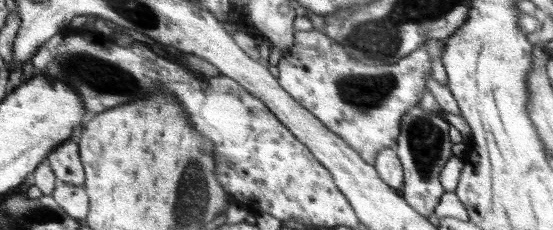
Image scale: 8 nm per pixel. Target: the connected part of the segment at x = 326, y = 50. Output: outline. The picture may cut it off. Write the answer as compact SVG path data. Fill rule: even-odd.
M312 29L295 32L291 52L286 56L282 56L282 59L280 59L280 62L278 63L277 67L280 70L278 81L291 96L296 100L299 100L308 111L311 111L312 115L315 115L327 128L331 128L333 132L336 132L336 135L339 135L343 140L347 140L347 143L355 148L355 150L359 152L369 164L374 165L380 151L383 149L396 148L398 146L403 117L408 113L408 110L410 110L411 107L418 105L421 100L421 95L427 87L426 80L432 75L431 61L432 59L428 55L426 48L419 47L418 50L412 51L412 53L407 55L405 59L402 59L400 62L393 65L372 66L370 64L364 64L362 61L356 60L355 57L342 46L342 44L336 43L331 36L326 35L323 31Z

